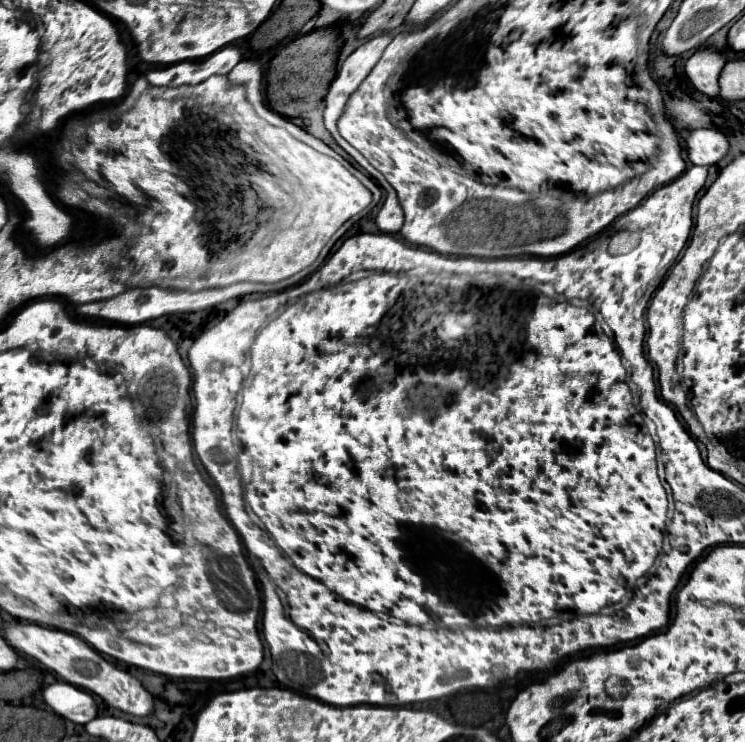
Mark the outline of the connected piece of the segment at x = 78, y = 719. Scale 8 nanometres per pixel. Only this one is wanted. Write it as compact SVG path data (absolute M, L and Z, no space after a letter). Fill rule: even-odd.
M56 680L54 684L48 684L40 690L42 700L62 718L74 722L74 724L86 724L92 718L96 718L98 708L94 698L62 680Z

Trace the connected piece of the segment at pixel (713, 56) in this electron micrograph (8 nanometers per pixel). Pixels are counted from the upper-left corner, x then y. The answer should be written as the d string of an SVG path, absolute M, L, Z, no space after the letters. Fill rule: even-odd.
M708 48L708 50L696 50L688 58L684 70L688 80L698 92L714 98L718 96L718 76L724 64L726 64L726 58L720 52Z

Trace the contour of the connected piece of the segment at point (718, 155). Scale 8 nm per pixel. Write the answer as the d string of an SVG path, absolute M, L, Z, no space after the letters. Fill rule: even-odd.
M692 130L684 142L688 162L696 166L712 166L728 152L728 140L720 130Z

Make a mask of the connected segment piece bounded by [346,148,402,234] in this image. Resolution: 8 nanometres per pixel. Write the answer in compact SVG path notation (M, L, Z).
M348 148L346 152L348 152L372 178L376 178L378 184L380 184L380 188L386 192L384 204L382 204L382 208L380 208L380 212L378 212L378 216L376 216L376 226L380 228L380 232L396 234L396 232L402 228L402 208L400 208L400 204L398 204L398 200L396 200L394 188L386 182L386 178L384 178L376 168L370 166L370 162L368 162L356 148Z

